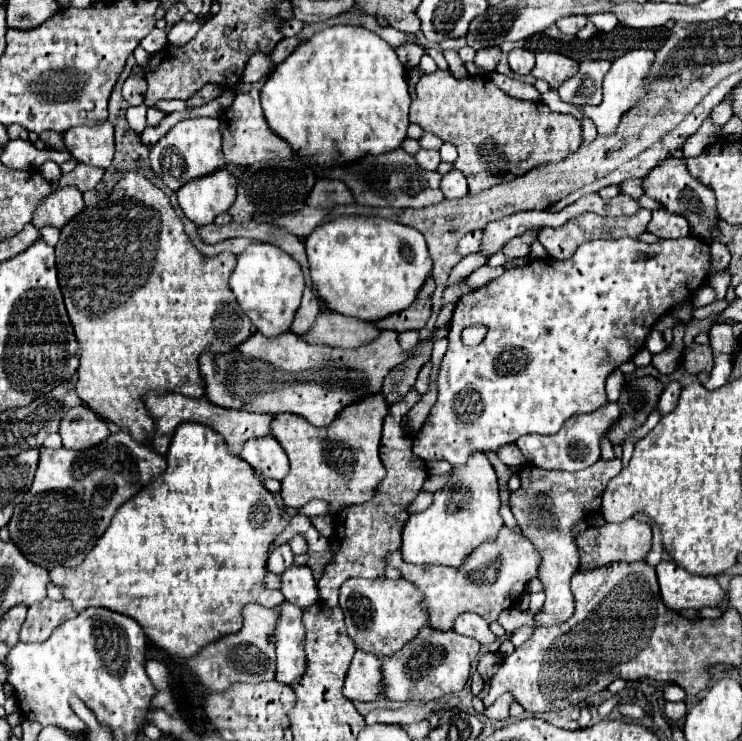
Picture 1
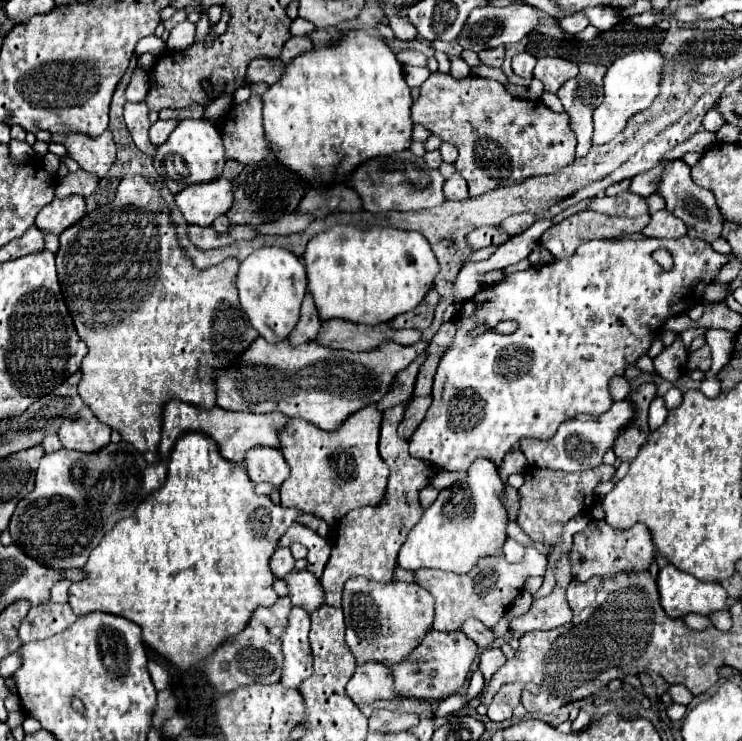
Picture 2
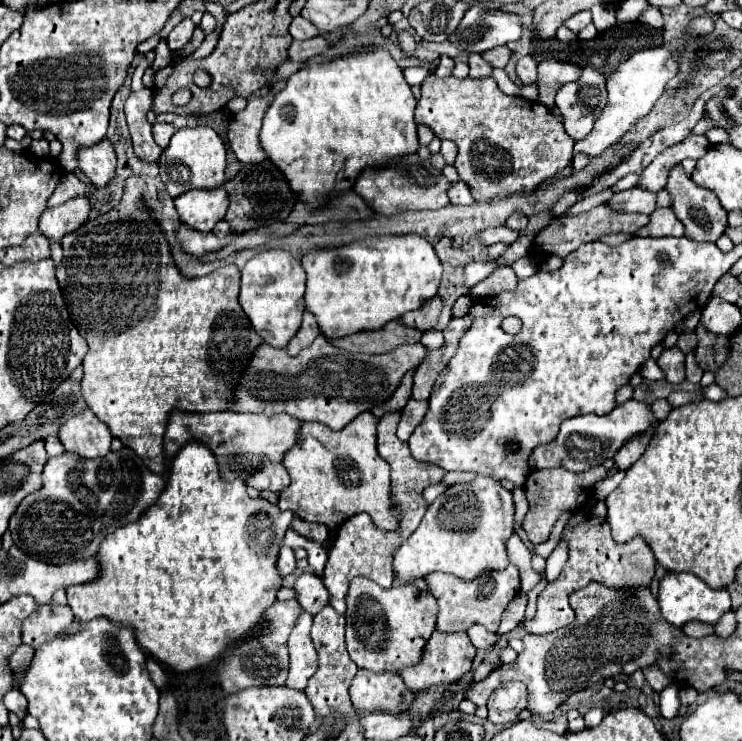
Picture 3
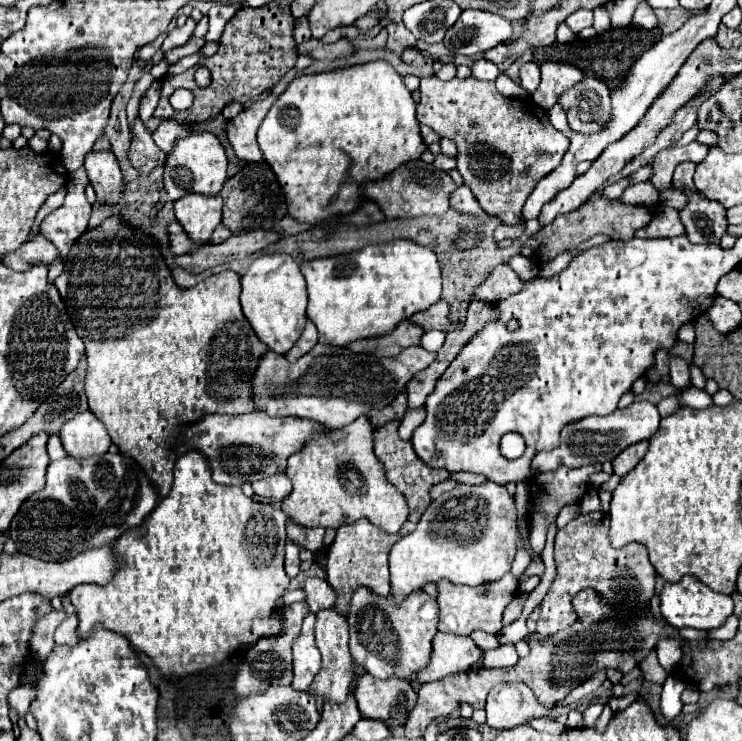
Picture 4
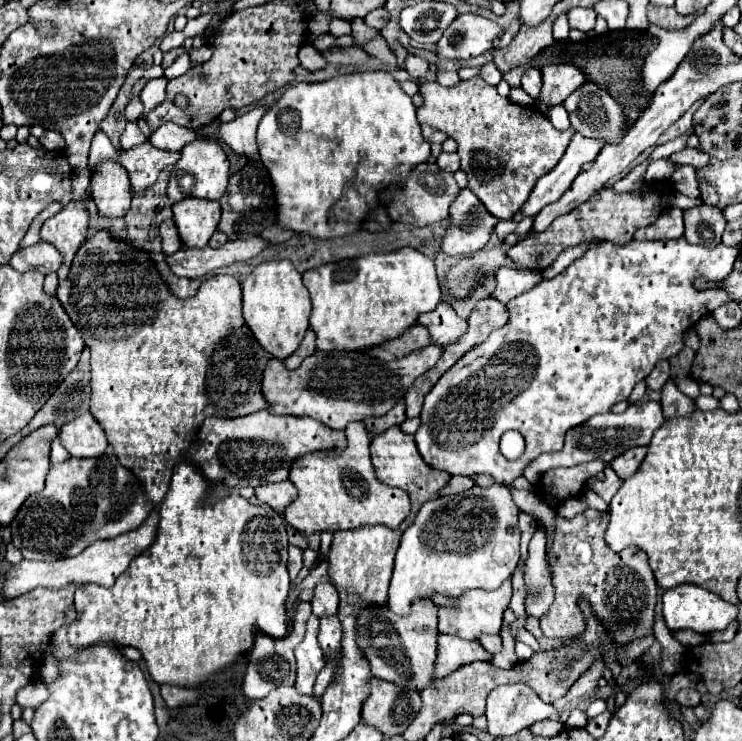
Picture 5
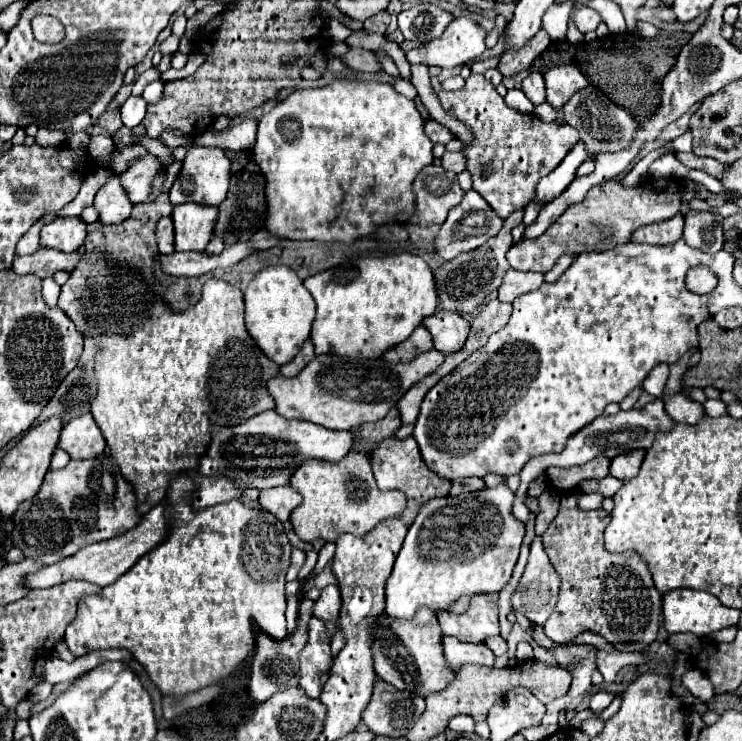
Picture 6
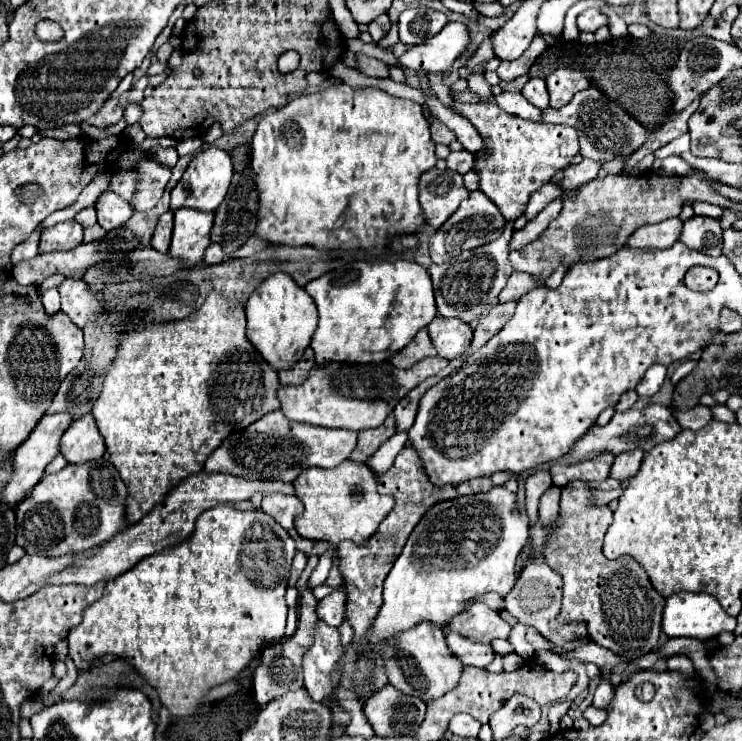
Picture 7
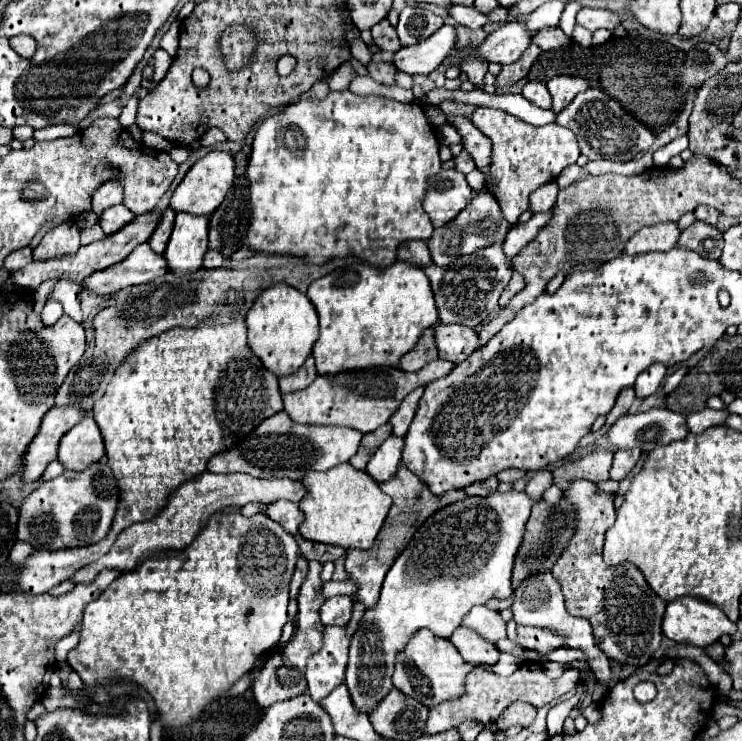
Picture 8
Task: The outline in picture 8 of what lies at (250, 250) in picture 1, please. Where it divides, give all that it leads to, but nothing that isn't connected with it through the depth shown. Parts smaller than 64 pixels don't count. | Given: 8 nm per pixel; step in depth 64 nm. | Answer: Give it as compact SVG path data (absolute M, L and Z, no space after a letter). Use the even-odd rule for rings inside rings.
M268 288L264 290L246 316L248 326L248 346L262 360L264 368L274 376L296 374L304 360L310 356L320 332L318 332L318 314L306 294L296 292L296 288Z

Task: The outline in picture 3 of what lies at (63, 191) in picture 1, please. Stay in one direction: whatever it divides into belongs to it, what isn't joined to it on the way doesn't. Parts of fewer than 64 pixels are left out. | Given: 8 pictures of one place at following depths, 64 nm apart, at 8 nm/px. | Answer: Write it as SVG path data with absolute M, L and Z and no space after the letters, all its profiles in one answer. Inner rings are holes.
M76 196L76 198L70 198L68 202L64 202L62 206L44 210L44 214L40 216L38 230L46 238L60 244L64 236L76 232L80 228L80 224L88 222L88 214L90 214L88 198Z

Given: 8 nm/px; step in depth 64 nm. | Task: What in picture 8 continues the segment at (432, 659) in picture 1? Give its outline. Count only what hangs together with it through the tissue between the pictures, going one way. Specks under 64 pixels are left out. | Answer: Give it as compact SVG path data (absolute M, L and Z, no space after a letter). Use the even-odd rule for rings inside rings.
M458 628L450 642L456 646L456 650L464 656L464 660L472 662L472 664L496 664L498 662L498 648L496 644L484 640L478 632L474 632L472 628Z

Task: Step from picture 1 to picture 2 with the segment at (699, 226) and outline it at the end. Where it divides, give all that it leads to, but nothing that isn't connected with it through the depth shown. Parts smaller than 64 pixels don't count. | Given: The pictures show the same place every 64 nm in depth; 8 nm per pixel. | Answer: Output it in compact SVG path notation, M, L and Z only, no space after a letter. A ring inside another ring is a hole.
M674 160L666 166L666 170L662 174L662 182L658 186L658 192L664 196L668 212L674 214L676 218L680 218L688 226L688 236L690 238L700 238L704 242L714 242L722 234L722 226L724 226L726 220L724 220L718 204L716 204L712 192L694 184L694 180L690 178L690 168L682 160Z

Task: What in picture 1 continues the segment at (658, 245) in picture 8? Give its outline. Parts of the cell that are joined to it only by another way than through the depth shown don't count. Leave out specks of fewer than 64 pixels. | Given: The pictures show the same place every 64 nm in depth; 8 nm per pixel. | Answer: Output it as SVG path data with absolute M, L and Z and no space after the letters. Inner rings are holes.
M660 208L652 212L648 232L656 234L658 238L684 238L690 234L690 226L688 226L688 220L684 220L682 216L670 214L668 210Z

